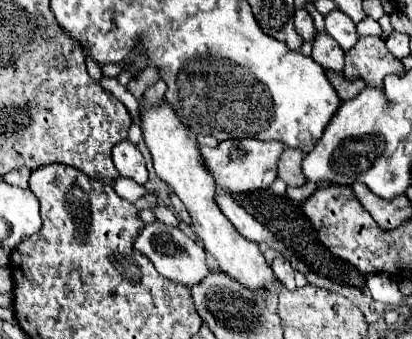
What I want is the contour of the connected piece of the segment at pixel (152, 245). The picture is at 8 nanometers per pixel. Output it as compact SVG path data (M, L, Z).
M152 221L152 223L144 225L144 229L134 239L134 249L140 251L142 255L146 255L154 263L156 271L162 277L184 283L186 287L192 287L192 285L200 283L210 273L210 269L206 265L204 249L196 241L192 241L188 235L184 235L178 227L164 225L160 221Z

